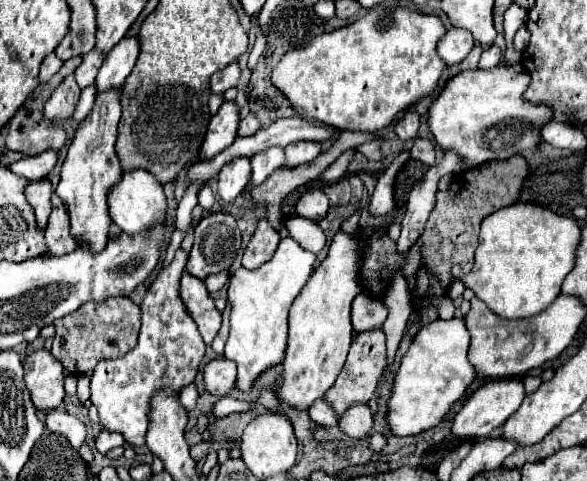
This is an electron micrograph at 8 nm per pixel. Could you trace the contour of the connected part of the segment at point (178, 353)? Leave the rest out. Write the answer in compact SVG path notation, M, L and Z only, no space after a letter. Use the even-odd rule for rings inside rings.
M177 250L173 262L158 273L141 302L141 332L137 346L121 358L101 360L91 376L91 402L99 410L101 426L121 432L125 442L135 448L145 444L151 394L159 388L171 388L179 392L185 384L195 380L197 368L205 356L201 334L187 314L180 296L180 281L185 264L187 254Z

